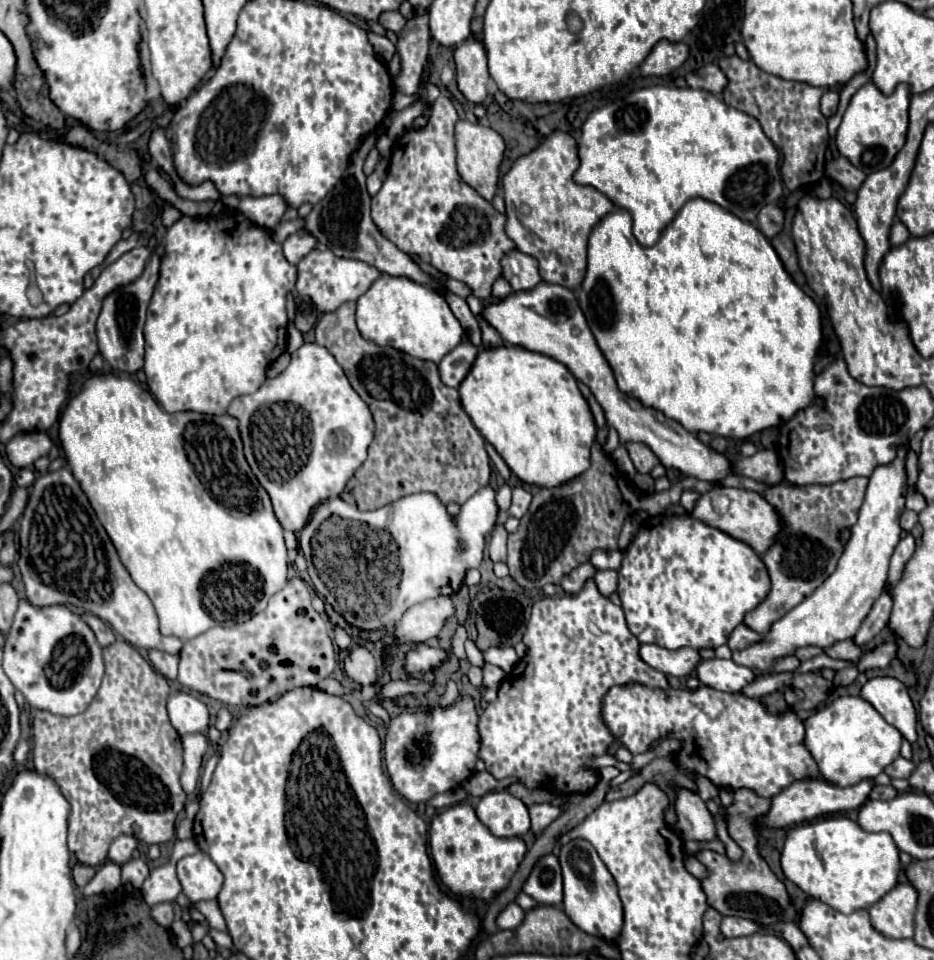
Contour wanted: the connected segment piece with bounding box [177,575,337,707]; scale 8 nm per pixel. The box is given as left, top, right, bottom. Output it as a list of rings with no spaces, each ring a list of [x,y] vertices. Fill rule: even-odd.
[[[291,577],[287,585],[277,591],[269,605],[253,615],[245,623],[237,623],[233,627],[213,627],[205,631],[203,635],[185,641],[181,653],[179,653],[179,675],[177,681],[193,691],[199,691],[203,695],[209,695],[213,699],[223,701],[225,705],[259,705],[267,701],[275,693],[285,693],[295,687],[315,687],[319,681],[329,677],[335,669],[335,649],[333,641],[329,639],[327,625],[323,617],[313,609],[311,595],[307,589],[307,583],[301,577]]]

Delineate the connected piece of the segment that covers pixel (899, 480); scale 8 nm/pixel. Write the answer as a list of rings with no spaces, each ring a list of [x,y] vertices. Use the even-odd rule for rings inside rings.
[[[901,443],[897,447],[897,457],[887,465],[875,467],[875,471],[871,473],[865,501],[859,509],[859,519],[851,527],[851,535],[845,543],[845,551],[833,575],[829,575],[823,581],[823,585],[817,587],[813,595],[809,595],[803,603],[799,603],[785,617],[775,621],[771,625],[771,631],[763,637],[761,643],[755,643],[741,651],[733,651],[731,659],[737,665],[771,671],[775,659],[791,655],[799,647],[807,645],[829,647],[835,641],[853,637],[857,633],[859,625],[867,617],[875,599],[883,591],[883,583],[887,581],[889,559],[901,539],[899,517],[905,509],[905,497],[907,497],[907,473],[905,473],[907,453],[909,447]]]

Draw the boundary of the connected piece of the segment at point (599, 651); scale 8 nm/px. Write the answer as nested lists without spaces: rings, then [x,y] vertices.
[[[595,581],[587,583],[579,595],[557,595],[543,597],[533,605],[531,621],[523,635],[527,645],[525,657],[505,675],[497,699],[487,705],[479,717],[481,749],[479,759],[483,759],[485,769],[495,779],[517,777],[527,789],[545,787],[557,779],[557,793],[589,793],[599,781],[599,773],[585,763],[607,753],[617,737],[611,733],[603,719],[603,697],[613,685],[645,685],[651,689],[669,689],[665,673],[647,667],[639,659],[639,641],[629,631],[623,609],[613,605],[607,597],[597,591]]]

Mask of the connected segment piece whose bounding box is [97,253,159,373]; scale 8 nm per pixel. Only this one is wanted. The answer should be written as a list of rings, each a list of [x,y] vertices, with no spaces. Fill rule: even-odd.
[[[153,253],[141,277],[137,277],[129,285],[117,287],[103,299],[103,307],[97,319],[97,339],[99,339],[99,351],[103,359],[115,371],[135,373],[143,365],[143,345],[145,345],[143,323],[145,323],[145,313],[147,313],[157,279],[159,279],[159,257]]]

